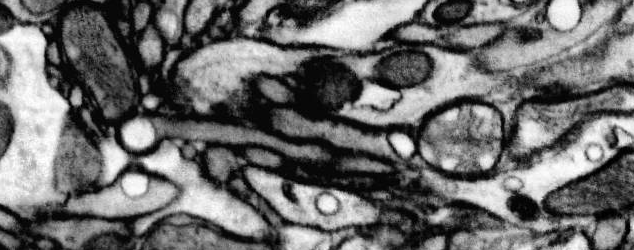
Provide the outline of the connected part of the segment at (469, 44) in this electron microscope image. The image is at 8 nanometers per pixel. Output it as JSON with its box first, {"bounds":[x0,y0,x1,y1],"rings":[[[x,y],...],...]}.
{"bounds":[447,24,505,50],"rings":[[[479,24],[479,26],[463,26],[455,30],[447,38],[449,46],[457,50],[481,50],[489,42],[495,42],[505,30],[505,24]]]}

